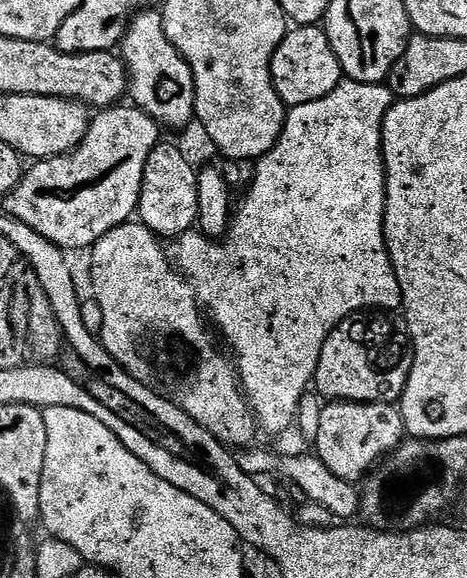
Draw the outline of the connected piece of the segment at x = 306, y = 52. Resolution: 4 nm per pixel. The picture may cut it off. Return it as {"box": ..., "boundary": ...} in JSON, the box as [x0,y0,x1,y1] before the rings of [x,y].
{"box":[270,25,344,107],"boundary":[[[300,25],[287,32],[272,55],[270,74],[276,95],[280,95],[287,107],[316,103],[316,99],[324,99],[324,95],[332,92],[344,79],[340,59],[336,59],[336,51],[332,51],[325,28],[318,25]]]}

